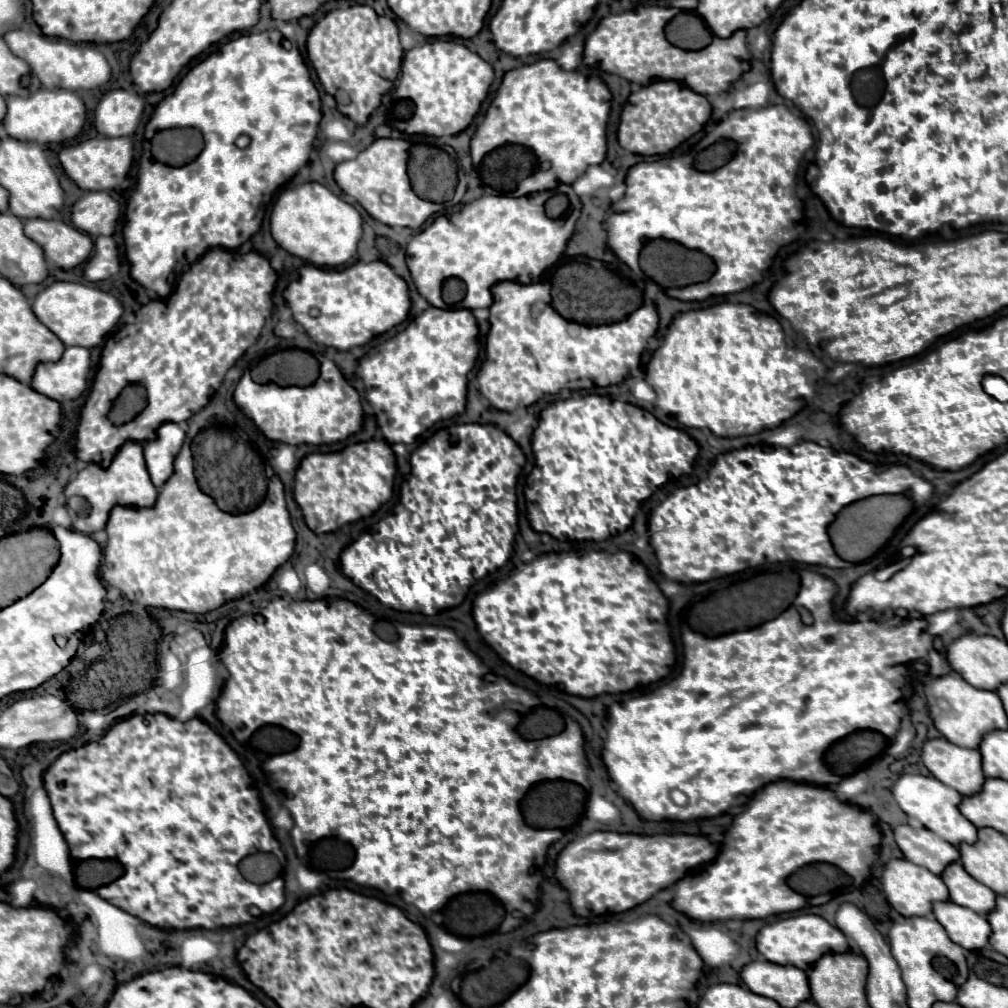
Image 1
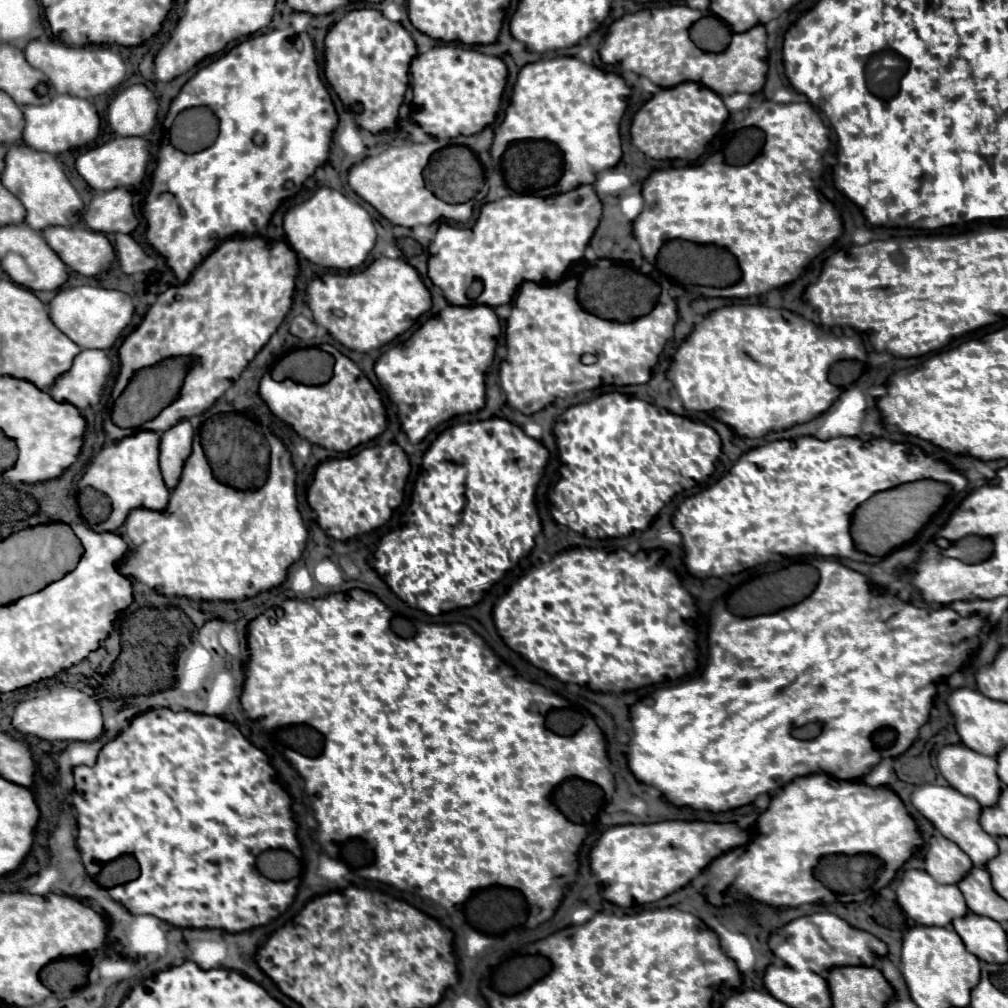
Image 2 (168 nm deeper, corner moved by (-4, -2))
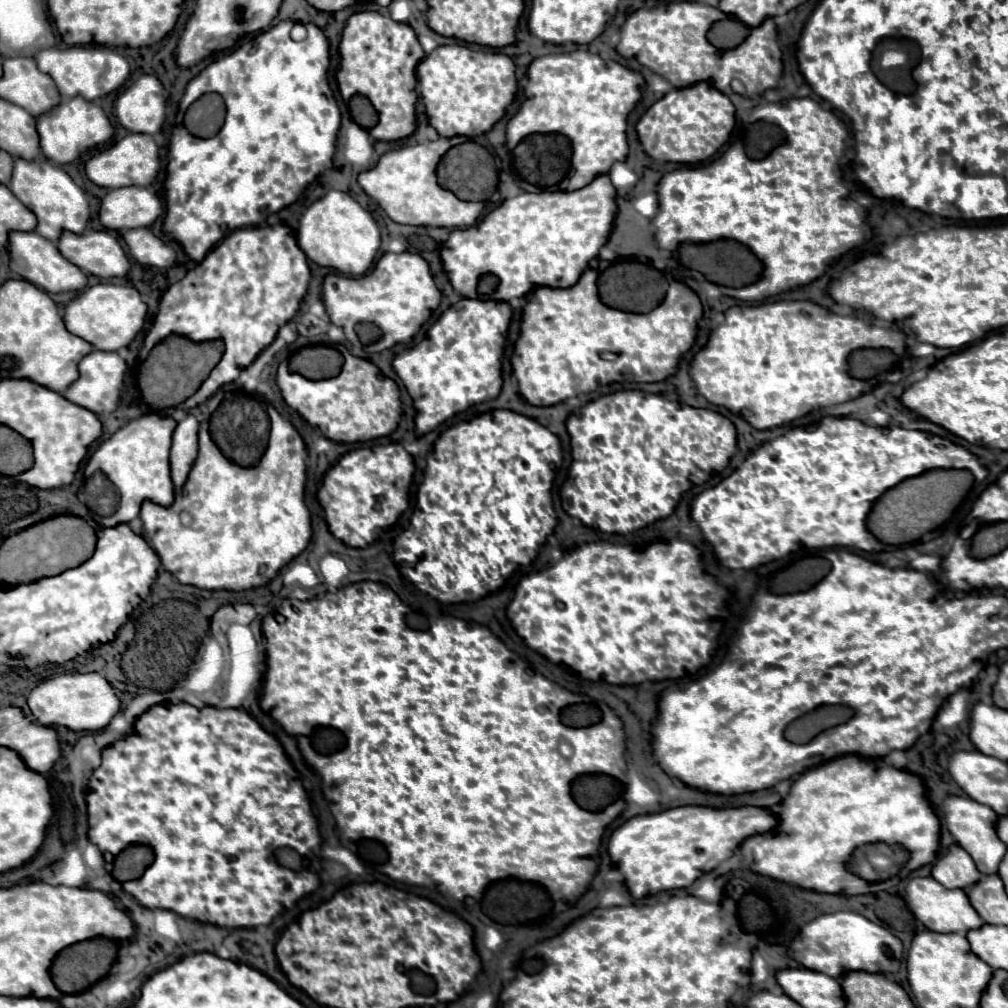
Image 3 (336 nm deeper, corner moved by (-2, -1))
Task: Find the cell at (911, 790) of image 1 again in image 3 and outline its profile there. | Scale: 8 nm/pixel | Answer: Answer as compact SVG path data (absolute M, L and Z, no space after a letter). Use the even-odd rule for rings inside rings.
M949 797L943 801L941 811L945 817L947 829L957 839L957 843L975 859L975 865L979 867L979 871L983 875L995 875L1003 855L1007 853L1007 845L995 835L995 819L999 819L999 815L991 811L991 807L975 803L969 797Z

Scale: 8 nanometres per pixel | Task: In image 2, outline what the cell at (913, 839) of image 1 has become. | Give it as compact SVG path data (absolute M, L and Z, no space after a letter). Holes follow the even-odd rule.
M935 832L925 852L925 872L939 884L957 884L973 866L969 856L951 840Z

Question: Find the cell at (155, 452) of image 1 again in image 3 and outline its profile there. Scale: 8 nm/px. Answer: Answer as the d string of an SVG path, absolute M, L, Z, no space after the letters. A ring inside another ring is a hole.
M187 415L179 421L173 431L173 447L171 447L171 479L175 489L181 489L187 481L193 461L197 459L197 431L199 421L193 415Z

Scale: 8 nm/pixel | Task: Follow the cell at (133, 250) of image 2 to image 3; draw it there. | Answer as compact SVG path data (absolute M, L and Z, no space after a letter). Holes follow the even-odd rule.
M139 227L125 231L125 243L129 245L129 253L143 265L153 267L171 267L177 259L177 253L163 239L155 237L151 229Z

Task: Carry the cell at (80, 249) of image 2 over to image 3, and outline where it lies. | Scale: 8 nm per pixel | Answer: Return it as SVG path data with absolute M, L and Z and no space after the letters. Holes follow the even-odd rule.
M65 231L57 247L61 255L81 271L101 279L127 277L131 269L121 243L107 231L87 231L83 235Z

